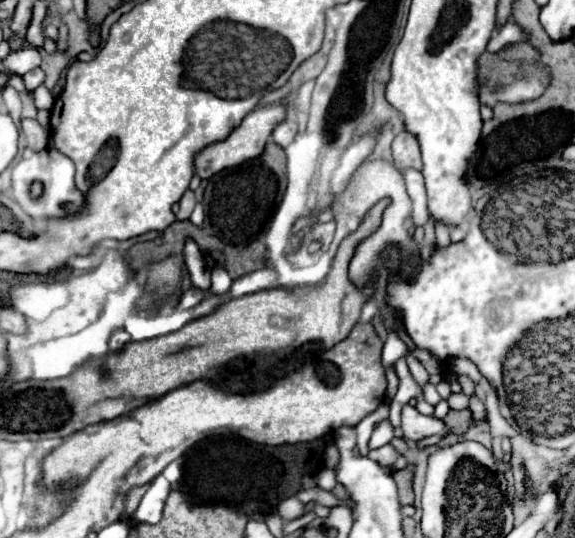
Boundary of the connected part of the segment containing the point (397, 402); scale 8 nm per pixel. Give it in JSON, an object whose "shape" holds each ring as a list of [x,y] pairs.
{"shape":[[[399,359],[399,361],[395,363],[395,369],[397,369],[397,375],[399,375],[399,381],[401,381],[401,383],[399,383],[399,391],[397,391],[397,395],[391,399],[389,423],[391,423],[393,427],[399,427],[399,415],[401,415],[403,405],[405,405],[411,397],[421,395],[421,389],[419,389],[419,385],[415,383],[415,379],[411,377],[405,359]]]}

